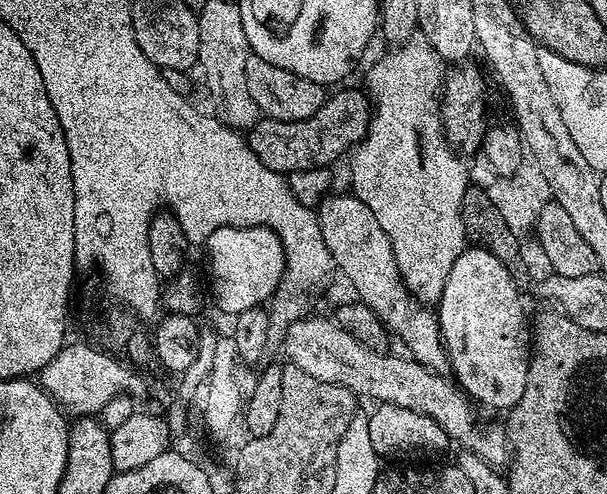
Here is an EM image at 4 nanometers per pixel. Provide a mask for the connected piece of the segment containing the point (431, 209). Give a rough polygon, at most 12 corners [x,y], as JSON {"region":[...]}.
{"region":[[423,36],[363,85],[352,187],[404,285],[438,296],[466,249],[462,196],[498,177],[449,146],[446,63]]}

